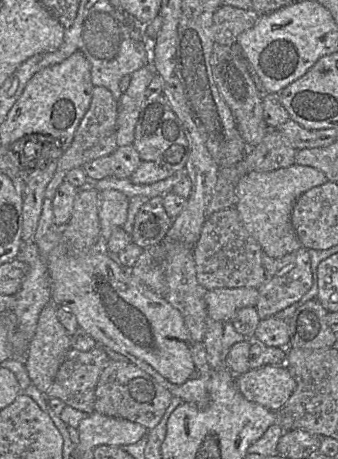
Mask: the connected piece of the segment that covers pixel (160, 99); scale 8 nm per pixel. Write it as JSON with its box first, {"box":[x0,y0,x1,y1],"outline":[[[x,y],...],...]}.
{"box":[133,93,189,172],"outline":[[[163,93],[148,94],[135,126],[133,145],[141,161],[153,161],[169,172],[185,168],[189,146],[183,125]]]}

